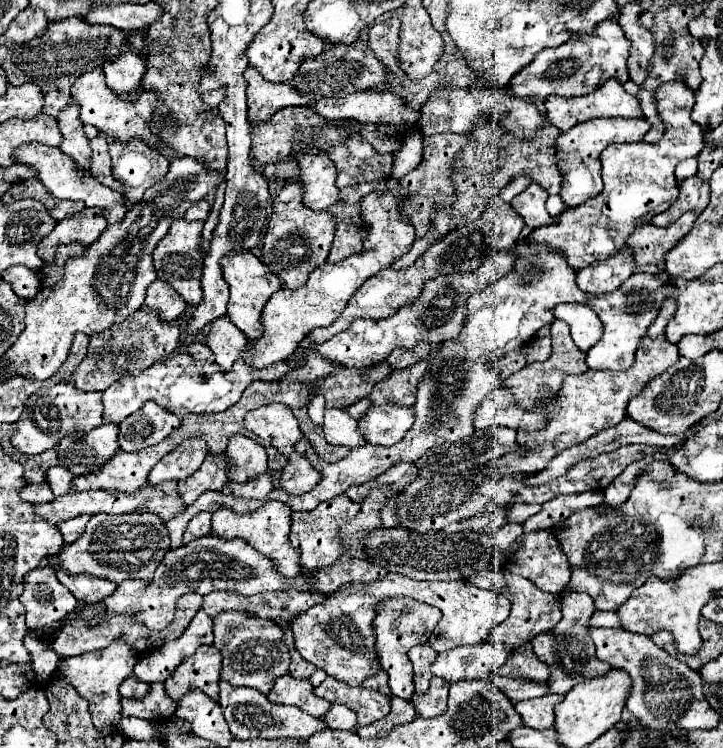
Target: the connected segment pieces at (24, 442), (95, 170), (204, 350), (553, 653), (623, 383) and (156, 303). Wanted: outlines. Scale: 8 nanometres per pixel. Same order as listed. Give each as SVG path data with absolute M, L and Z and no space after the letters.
M58 383L48 389L38 389L24 403L24 411L14 423L16 431L12 435L12 445L26 455L36 455L56 447L58 441L72 431L86 433L98 425L102 425L102 393L86 393L72 383Z
M100 135L100 137L92 139L90 145L92 145L92 161L90 161L92 177L98 183L102 183L102 185L106 185L106 187L110 187L114 191L122 191L124 189L122 183L116 181L112 177L112 173L110 173L110 155L108 155L108 141L106 141L106 137Z
M194 341L194 343L190 343L188 345L188 353L194 357L194 359L202 359L202 361L214 361L214 355L212 355L212 351L204 345L204 343L200 343L200 341Z
M564 593L562 595L562 619L556 625L556 629L548 631L548 633L540 633L534 637L532 647L534 653L538 655L540 661L544 661L550 667L550 693L560 693L566 695L574 685L592 679L596 675L606 675L612 667L604 661L600 661L596 657L592 639L588 637L588 627L590 627L590 617L596 611L592 597L588 597L588 593Z
M648 335L640 339L640 349L636 349L636 359L634 365L628 371L620 373L610 373L610 371L586 371L582 375L570 375L566 377L556 409L552 417L548 417L548 425L540 429L540 433L518 433L516 443L518 449L504 453L490 461L486 465L488 477L492 481L500 481L500 477L514 477L514 475L532 475L542 469L546 469L548 461L556 457L556 453L564 451L566 447L578 445L580 441L586 441L588 437L610 429L612 425L618 425L626 417L626 405L630 397L638 395L644 385L664 373L670 365L674 365L678 359L678 347L662 341L662 339L650 339Z
M156 279L148 287L144 309L154 309L154 311L160 313L160 317L164 321L174 321L174 319L178 319L184 313L186 305L188 303L176 293L176 289L166 285L166 281Z

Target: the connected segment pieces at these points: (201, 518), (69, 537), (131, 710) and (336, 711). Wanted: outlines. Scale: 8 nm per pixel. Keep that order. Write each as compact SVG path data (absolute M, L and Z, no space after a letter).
M198 513L186 527L186 533L182 537L182 545L188 545L190 541L202 537L202 535L208 535L210 533L210 519L212 519L212 513Z
M90 515L88 517L76 517L76 521L64 521L58 525L58 531L62 533L62 539L66 545L74 543L82 533L84 533L84 527L86 523L90 521Z
M150 685L148 693L142 699L120 699L122 715L150 719L150 721L166 721L174 715L176 703L166 695L164 685Z
M332 705L326 717L322 719L332 729L354 729L356 727L356 713L344 705Z

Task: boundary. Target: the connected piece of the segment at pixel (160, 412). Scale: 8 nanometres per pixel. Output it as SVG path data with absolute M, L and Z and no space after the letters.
M148 401L118 425L120 449L140 451L144 447L156 445L162 439L166 439L176 427L180 427L180 423L182 421L174 413Z

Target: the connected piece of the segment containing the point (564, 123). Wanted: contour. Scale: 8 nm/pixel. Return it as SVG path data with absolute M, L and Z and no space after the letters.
M616 79L606 81L604 85L600 85L600 89L596 89L590 95L584 95L584 97L570 97L570 99L546 97L544 105L546 105L546 113L548 113L550 123L562 131L568 131L568 129L572 129L572 125L578 125L578 123L584 123L590 119L598 119L598 117L626 117L628 119L628 117L642 117L644 115L638 99L628 95Z

